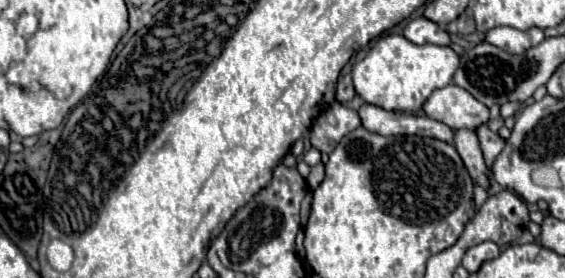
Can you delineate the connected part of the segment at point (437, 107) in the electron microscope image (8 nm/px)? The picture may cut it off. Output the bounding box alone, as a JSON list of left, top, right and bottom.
[422,84,490,130]

